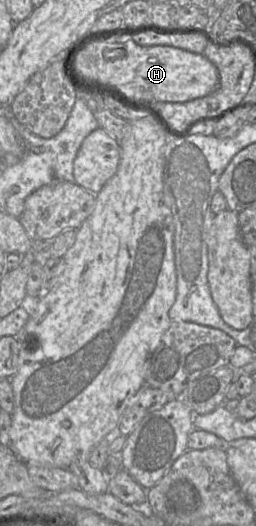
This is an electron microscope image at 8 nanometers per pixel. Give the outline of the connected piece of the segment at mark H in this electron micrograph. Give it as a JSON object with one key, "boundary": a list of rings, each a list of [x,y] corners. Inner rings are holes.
{"boundary":[[[99,40],[81,50],[75,69],[84,78],[118,88],[133,100],[187,102],[205,97],[219,85],[216,66],[203,54],[171,46],[139,46],[132,40]]]}

